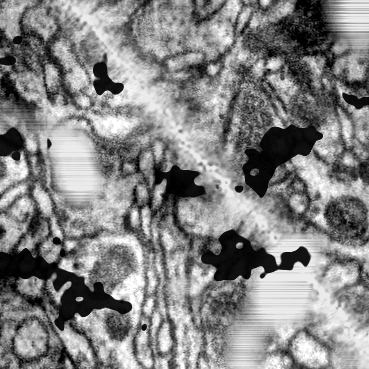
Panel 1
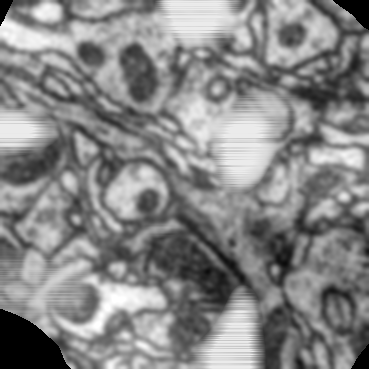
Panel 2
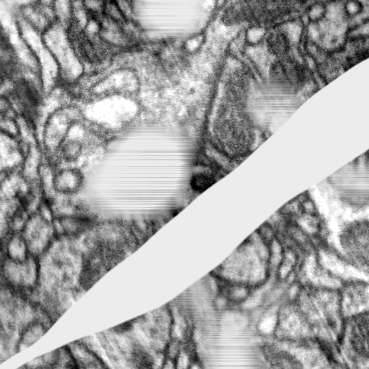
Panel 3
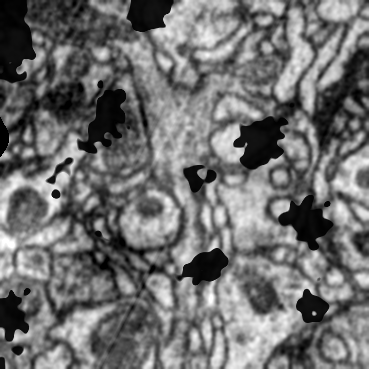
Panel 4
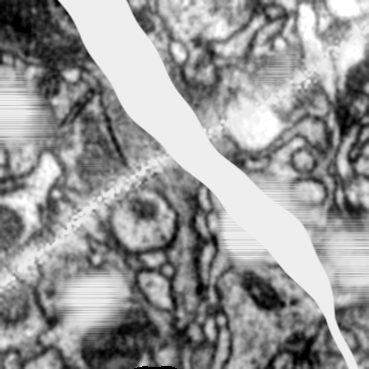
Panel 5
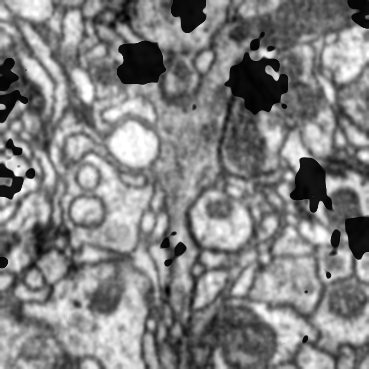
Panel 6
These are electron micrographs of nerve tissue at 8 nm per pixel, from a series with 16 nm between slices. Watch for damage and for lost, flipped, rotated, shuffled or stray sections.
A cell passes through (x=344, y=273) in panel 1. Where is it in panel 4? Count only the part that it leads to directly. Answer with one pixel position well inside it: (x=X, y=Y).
(x=35, y=263)

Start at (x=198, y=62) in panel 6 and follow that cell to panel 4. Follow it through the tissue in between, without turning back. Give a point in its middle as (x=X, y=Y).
(x=165, y=63)

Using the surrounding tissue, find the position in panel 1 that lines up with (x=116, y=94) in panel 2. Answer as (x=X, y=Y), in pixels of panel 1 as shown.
(x=138, y=282)

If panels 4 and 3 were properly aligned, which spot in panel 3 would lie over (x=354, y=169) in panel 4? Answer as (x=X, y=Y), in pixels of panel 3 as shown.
(x=0, y=147)

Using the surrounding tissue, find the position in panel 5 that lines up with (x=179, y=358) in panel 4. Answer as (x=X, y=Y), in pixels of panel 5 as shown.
(x=177, y=358)

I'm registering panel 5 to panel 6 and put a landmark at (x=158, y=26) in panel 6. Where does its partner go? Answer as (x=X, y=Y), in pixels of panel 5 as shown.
(x=224, y=18)

